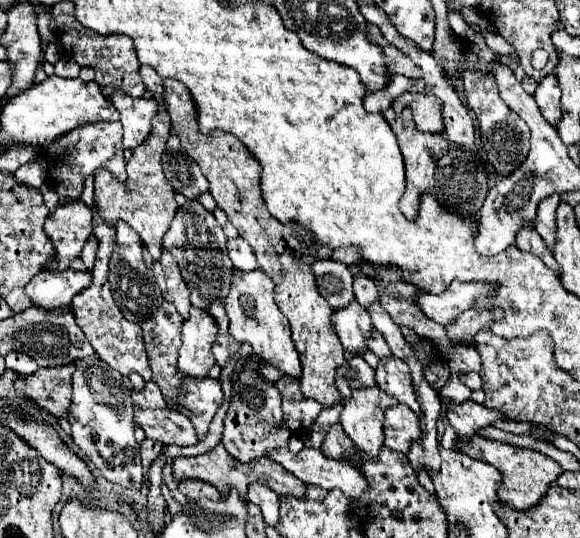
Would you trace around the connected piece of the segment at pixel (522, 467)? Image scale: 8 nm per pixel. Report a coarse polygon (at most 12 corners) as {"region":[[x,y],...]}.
{"region":[[480,436],[464,454],[498,468],[498,498],[538,504],[564,472],[546,454]]}

